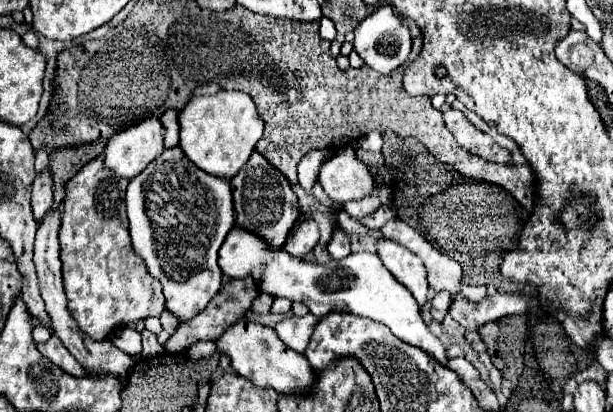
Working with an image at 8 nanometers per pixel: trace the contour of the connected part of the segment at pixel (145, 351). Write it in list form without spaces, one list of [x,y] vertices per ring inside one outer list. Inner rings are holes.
[[[148,329],[142,331],[142,357],[146,359],[152,359],[156,355],[160,355],[164,351],[164,347],[156,341],[156,335],[150,333]]]

